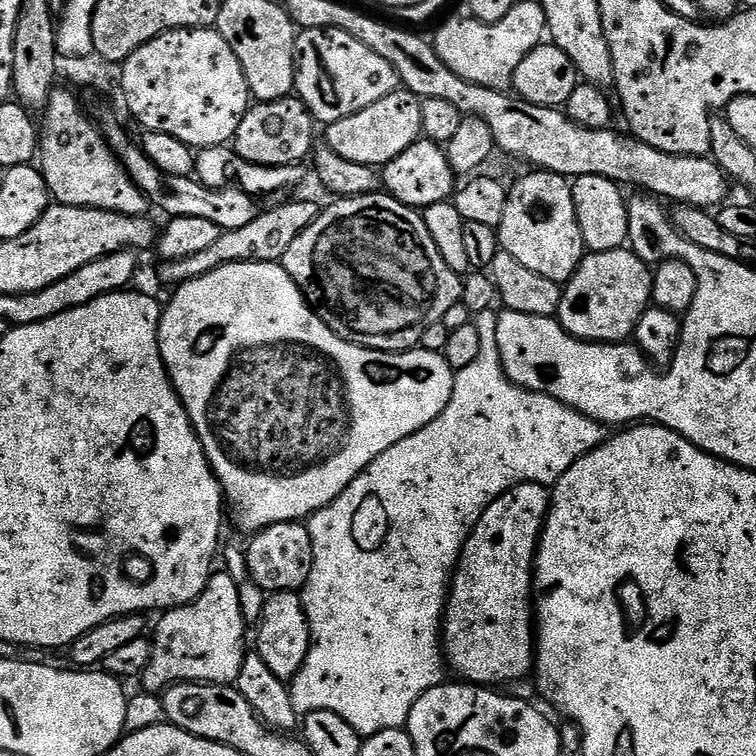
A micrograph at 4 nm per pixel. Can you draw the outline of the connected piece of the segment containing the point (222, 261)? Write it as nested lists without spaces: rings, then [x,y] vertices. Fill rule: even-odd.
[[[288,200],[277,208],[261,211],[254,222],[242,226],[242,230],[221,232],[220,237],[199,254],[190,254],[190,258],[163,261],[159,266],[160,280],[164,284],[179,286],[190,282],[194,278],[202,278],[214,270],[227,264],[274,264],[283,261],[286,250],[290,250],[294,238],[314,222],[314,218],[322,211],[321,205],[312,200]]]

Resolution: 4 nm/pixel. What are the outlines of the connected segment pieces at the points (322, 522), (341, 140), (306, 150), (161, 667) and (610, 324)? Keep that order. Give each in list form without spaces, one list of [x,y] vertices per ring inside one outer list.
[[[495,330],[485,331],[483,346],[478,350],[478,358],[474,358],[470,366],[459,369],[455,373],[452,382],[452,401],[446,406],[446,410],[442,410],[442,414],[438,414],[438,418],[434,418],[430,426],[410,434],[410,438],[402,438],[402,442],[398,442],[398,446],[390,446],[386,454],[378,454],[378,458],[374,458],[374,462],[370,462],[370,466],[366,466],[366,470],[358,474],[358,478],[354,478],[354,482],[350,482],[350,486],[346,486],[342,494],[338,494],[333,504],[318,510],[306,521],[314,546],[314,562],[310,570],[310,578],[302,589],[302,599],[304,613],[308,619],[308,629],[312,635],[312,645],[308,647],[306,662],[290,682],[296,713],[307,714],[317,710],[330,710],[346,718],[346,722],[350,722],[350,726],[354,726],[354,730],[364,738],[378,734],[382,730],[404,728],[408,723],[410,710],[414,710],[414,702],[418,702],[420,695],[445,683],[446,657],[442,647],[444,605],[448,602],[448,589],[452,583],[452,573],[456,571],[456,564],[460,560],[460,551],[464,549],[464,544],[470,538],[482,514],[486,514],[486,510],[499,496],[519,484],[555,485],[556,481],[562,478],[562,474],[566,474],[566,470],[570,470],[570,466],[578,462],[578,458],[594,451],[597,446],[604,443],[605,439],[605,425],[599,424],[594,418],[558,402],[552,396],[519,388],[510,380],[500,361],[498,334]]]
[[[397,90],[386,94],[386,98],[378,98],[374,106],[366,106],[366,110],[358,110],[358,114],[342,118],[338,122],[327,125],[326,142],[334,154],[346,158],[346,162],[365,166],[383,166],[388,164],[402,150],[415,144],[422,136],[421,97],[407,90]]]
[[[299,98],[256,102],[242,118],[242,126],[238,126],[234,147],[246,162],[258,166],[281,168],[287,164],[299,164],[313,155],[317,143],[315,127],[312,113]]]
[[[213,571],[203,594],[197,600],[167,609],[160,618],[161,620],[156,624],[156,636],[151,637],[152,657],[150,666],[146,666],[142,677],[143,691],[160,694],[171,688],[173,684],[235,685],[238,670],[242,670],[242,662],[250,651],[250,628],[244,623],[240,605],[240,587],[236,585],[234,578],[230,578],[228,572]]]
[[[622,247],[585,255],[576,267],[576,273],[563,285],[564,297],[560,303],[558,319],[574,338],[593,344],[619,344],[635,333],[638,320],[652,304],[652,272],[634,253],[628,251],[627,247]]]

